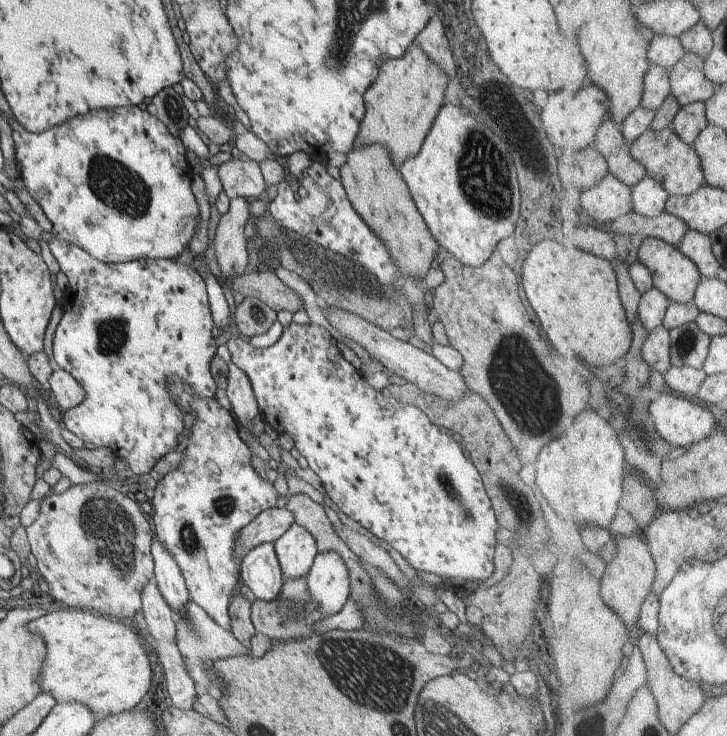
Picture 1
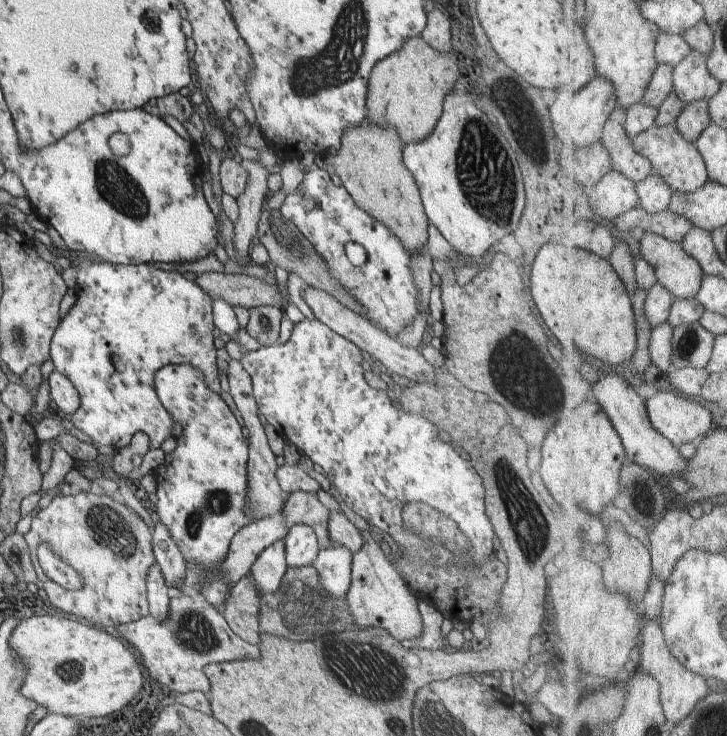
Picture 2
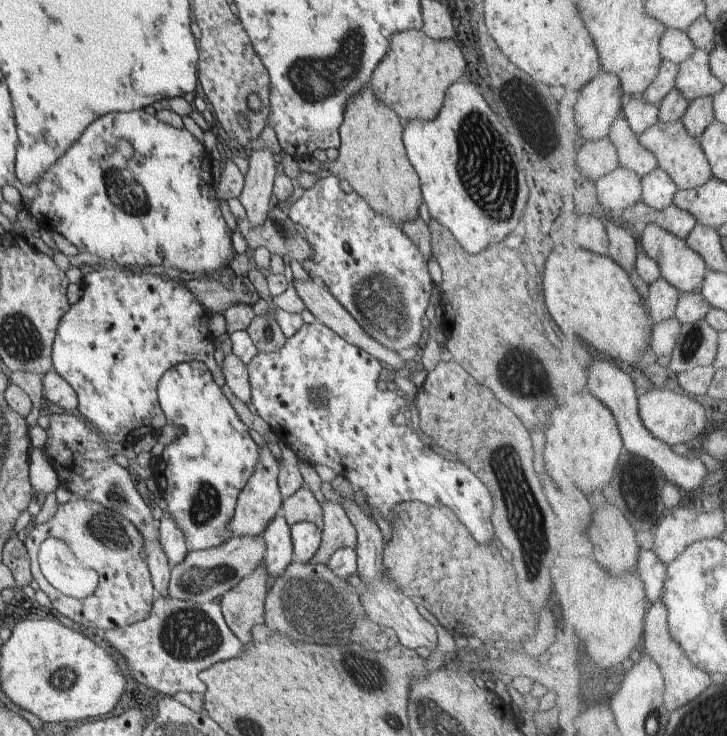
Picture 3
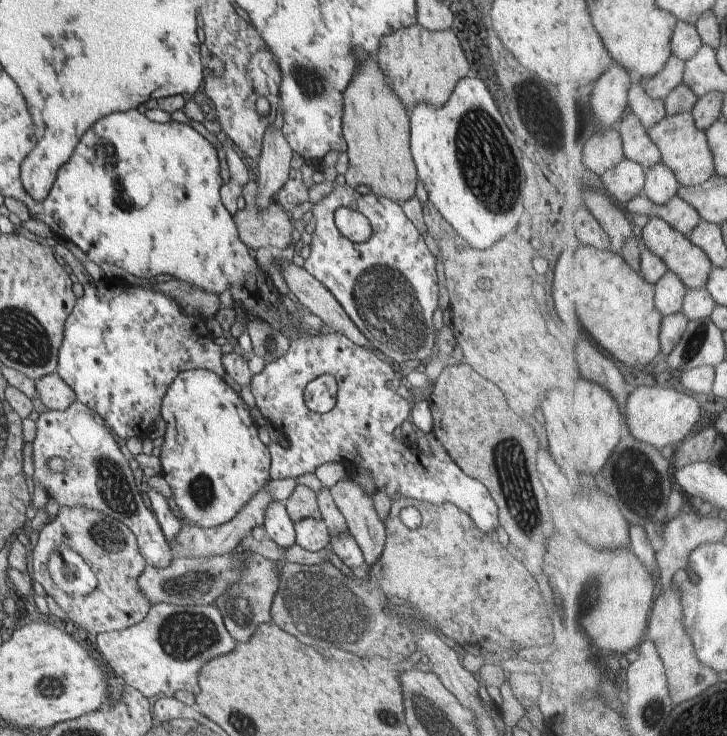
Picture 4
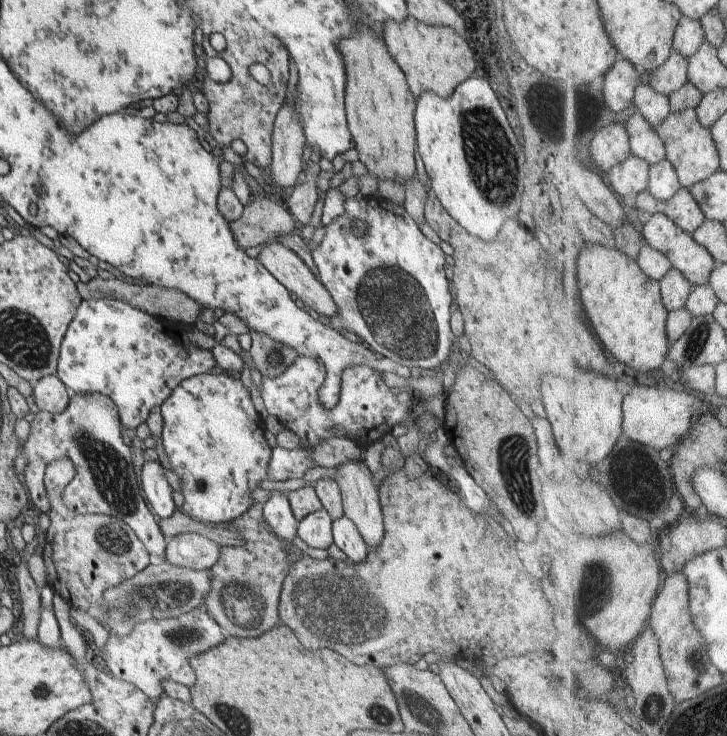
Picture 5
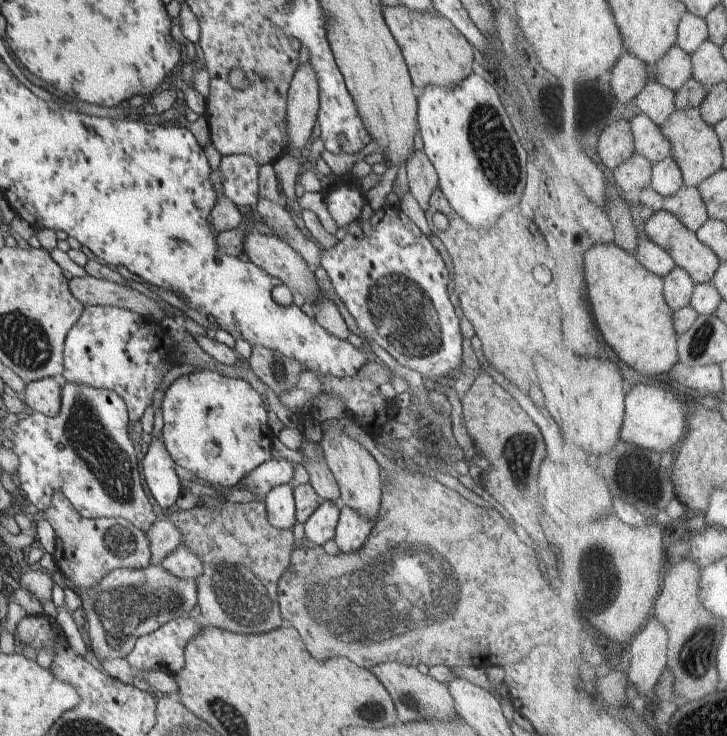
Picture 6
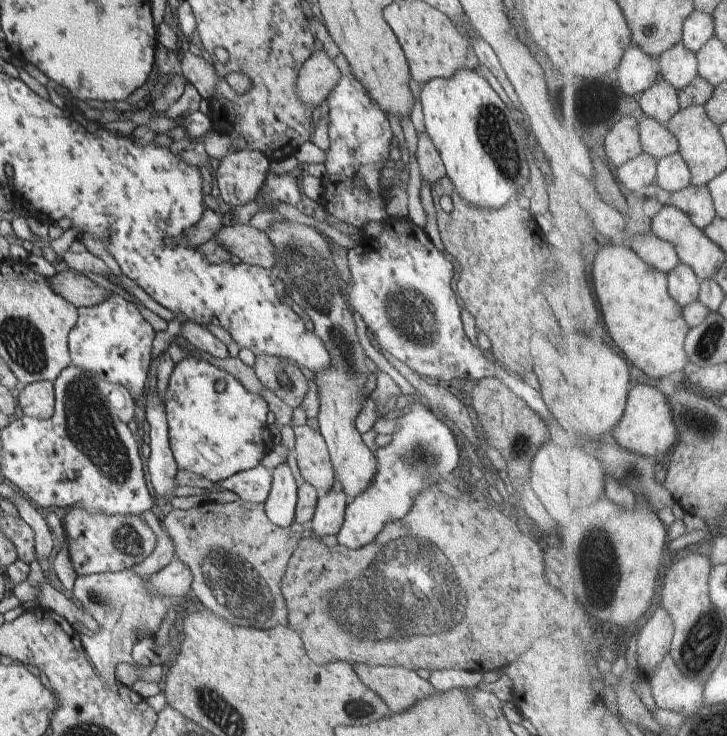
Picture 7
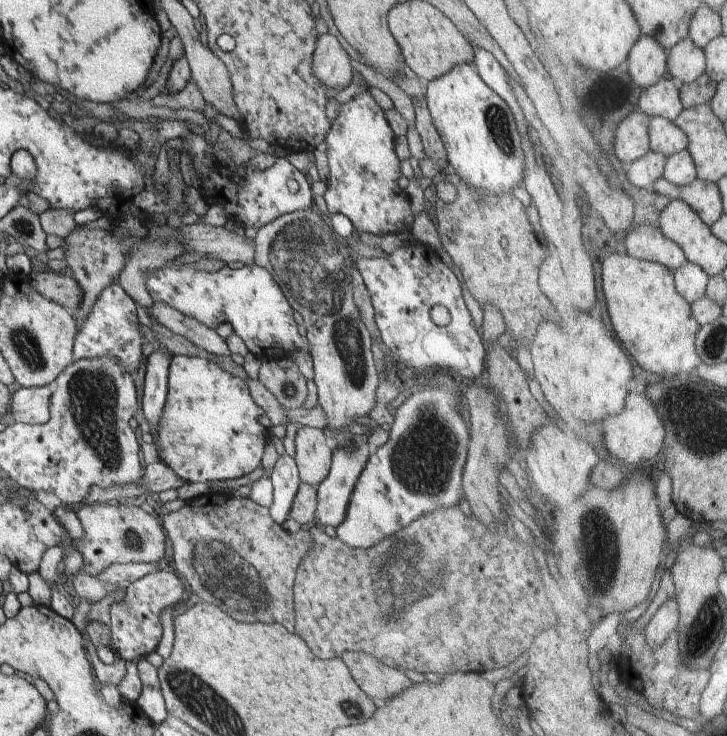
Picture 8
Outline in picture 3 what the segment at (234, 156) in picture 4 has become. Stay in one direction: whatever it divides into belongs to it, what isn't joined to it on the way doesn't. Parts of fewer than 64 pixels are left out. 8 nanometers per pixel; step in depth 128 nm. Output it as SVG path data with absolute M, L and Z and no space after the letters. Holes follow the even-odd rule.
M230 152L223 160L224 169L222 169L221 179L215 188L216 196L219 199L219 207L221 214L224 216L226 225L235 232L237 228L237 220L232 214L229 206L230 199L238 199L245 185L245 177L238 169L238 166L232 161Z

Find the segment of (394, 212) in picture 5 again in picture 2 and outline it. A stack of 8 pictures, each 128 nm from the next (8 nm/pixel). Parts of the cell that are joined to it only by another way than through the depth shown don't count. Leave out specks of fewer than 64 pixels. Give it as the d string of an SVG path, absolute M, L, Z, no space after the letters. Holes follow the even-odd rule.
M320 167L306 171L299 189L286 197L277 212L293 222L314 245L328 265L332 278L336 278L361 305L363 314L361 312L360 315L392 338L397 338L414 322L420 313L420 299L410 268L412 254L387 226L362 210L343 186L336 187L330 179L330 172ZM348 242L358 242L366 250L367 259L361 266L348 261L344 251Z

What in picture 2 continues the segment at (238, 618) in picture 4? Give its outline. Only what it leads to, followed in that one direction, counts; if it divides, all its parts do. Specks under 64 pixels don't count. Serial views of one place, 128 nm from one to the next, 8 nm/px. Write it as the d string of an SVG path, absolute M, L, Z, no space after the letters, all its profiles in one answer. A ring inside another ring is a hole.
M248 574L234 584L220 611L234 634L247 643L258 645L261 641L259 635L260 605L258 586L255 584L254 577Z

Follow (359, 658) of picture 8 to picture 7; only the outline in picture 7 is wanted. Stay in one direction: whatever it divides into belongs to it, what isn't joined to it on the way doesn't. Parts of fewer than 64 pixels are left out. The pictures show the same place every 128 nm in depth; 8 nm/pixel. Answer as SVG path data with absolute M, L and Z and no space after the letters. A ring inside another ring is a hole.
M353 664L360 682L370 687L392 713L410 708L417 700L437 692L426 679L406 667Z

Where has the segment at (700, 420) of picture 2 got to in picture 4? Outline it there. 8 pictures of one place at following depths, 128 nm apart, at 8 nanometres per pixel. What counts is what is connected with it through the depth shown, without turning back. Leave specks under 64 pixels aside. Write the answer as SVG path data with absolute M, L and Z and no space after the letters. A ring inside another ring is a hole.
M656 384L654 386L643 385L635 390L627 402L626 418L631 433L641 441L664 448L668 444L681 445L686 439L696 432L696 424L704 420L704 406L702 402L692 396L676 390L676 388L663 388Z

